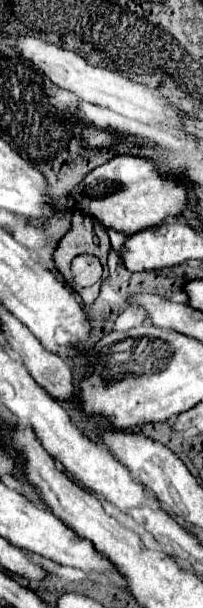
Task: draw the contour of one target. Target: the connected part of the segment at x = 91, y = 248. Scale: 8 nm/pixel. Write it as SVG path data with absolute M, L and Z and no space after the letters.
M74 214L70 230L58 242L58 248L54 252L54 264L58 272L64 276L64 280L72 282L70 262L78 254L94 254L96 258L108 258L108 252L110 252L110 240L106 228L94 218Z

